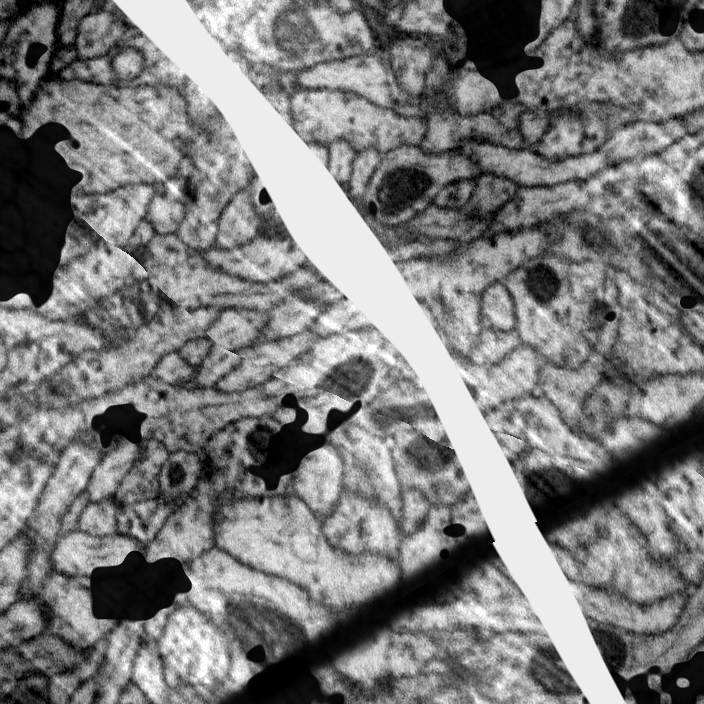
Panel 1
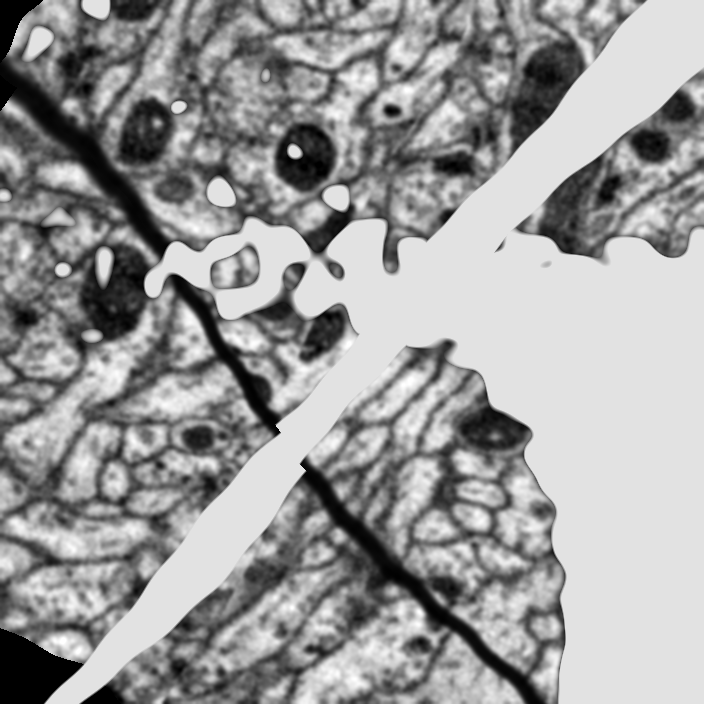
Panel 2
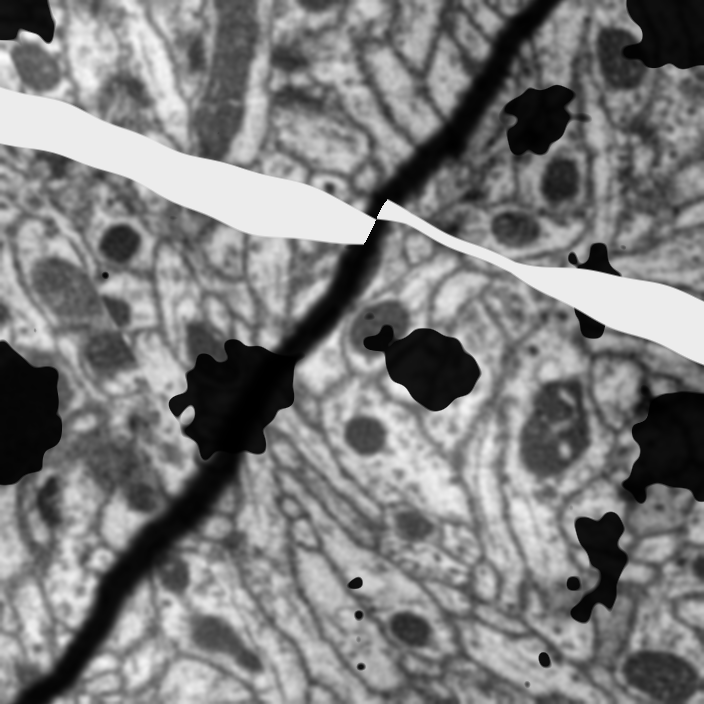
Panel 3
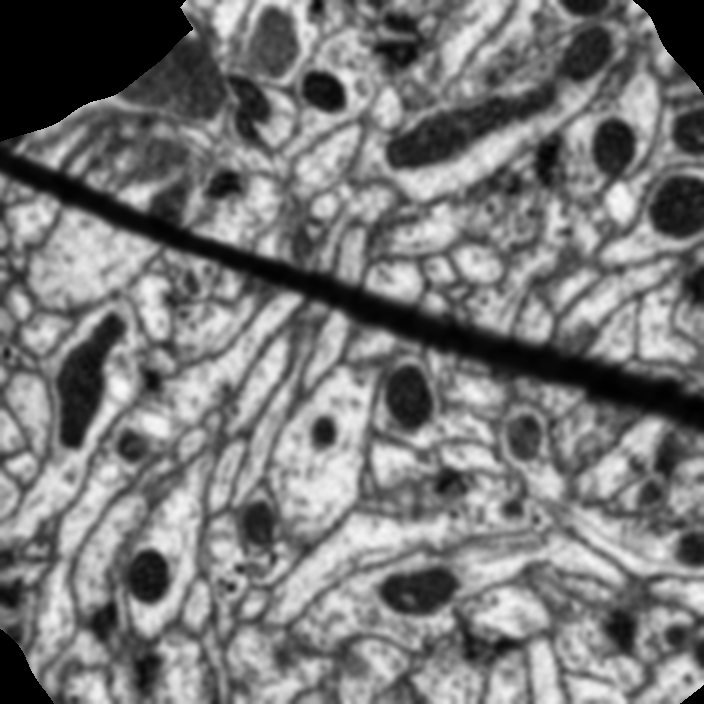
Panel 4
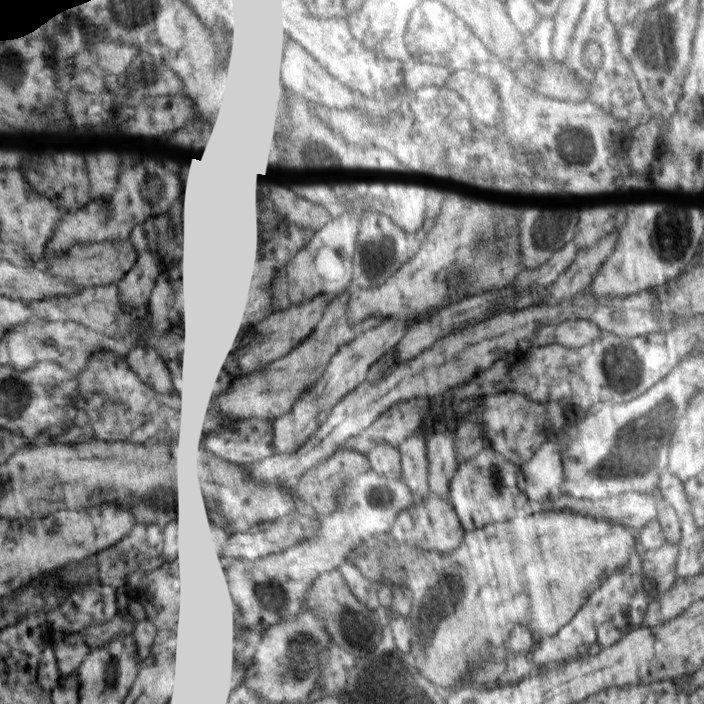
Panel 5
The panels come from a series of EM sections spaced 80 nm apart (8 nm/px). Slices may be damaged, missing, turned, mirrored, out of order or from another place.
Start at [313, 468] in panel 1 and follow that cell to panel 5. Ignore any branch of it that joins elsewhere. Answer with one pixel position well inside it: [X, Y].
[399, 192]

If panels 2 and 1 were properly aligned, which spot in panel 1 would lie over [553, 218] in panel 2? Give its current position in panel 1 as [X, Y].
[599, 244]

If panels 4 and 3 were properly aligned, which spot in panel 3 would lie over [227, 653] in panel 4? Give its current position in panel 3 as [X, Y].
[519, 615]

